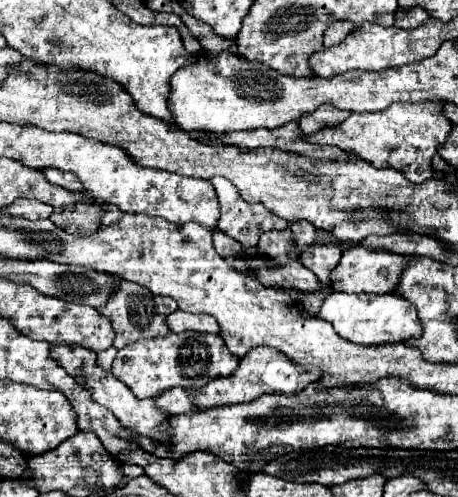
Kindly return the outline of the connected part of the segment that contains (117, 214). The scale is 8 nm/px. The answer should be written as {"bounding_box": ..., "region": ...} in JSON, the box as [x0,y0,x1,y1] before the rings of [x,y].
{"bounding_box":[100,204,122,226],"region":[[[104,204],[104,214],[100,218],[100,226],[118,224],[118,220],[122,220],[122,212],[118,208],[114,208],[112,204]]]}

